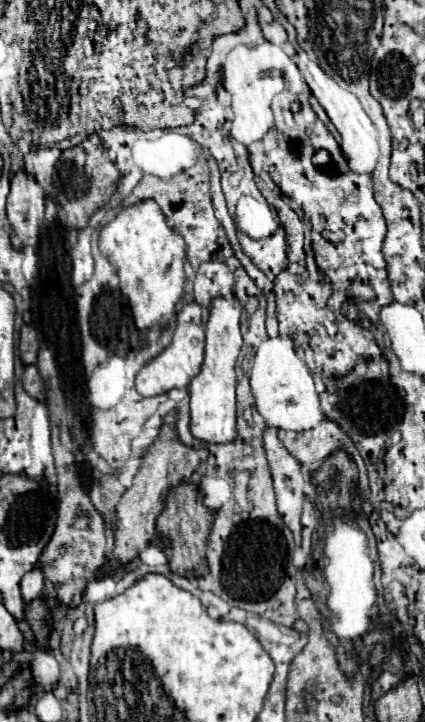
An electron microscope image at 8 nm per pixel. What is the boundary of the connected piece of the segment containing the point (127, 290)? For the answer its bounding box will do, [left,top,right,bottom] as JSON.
[98,200,186,330]

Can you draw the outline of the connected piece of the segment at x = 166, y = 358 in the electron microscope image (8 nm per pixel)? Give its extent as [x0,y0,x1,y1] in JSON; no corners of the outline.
[136,302,204,396]

